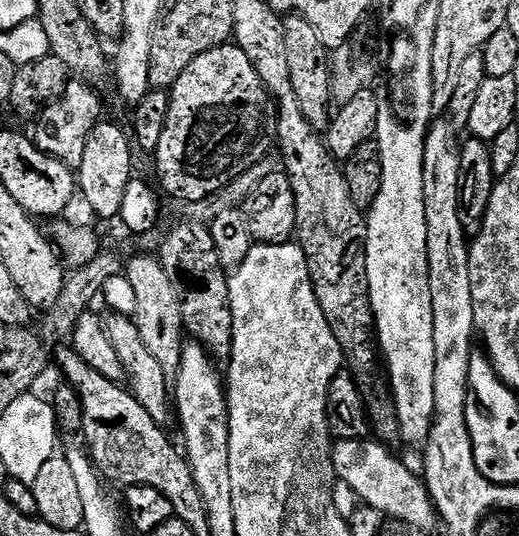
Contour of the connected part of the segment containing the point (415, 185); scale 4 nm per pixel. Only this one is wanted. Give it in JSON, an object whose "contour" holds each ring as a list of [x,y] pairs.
{"contour":[[[389,114],[377,120],[375,139],[383,166],[380,195],[367,212],[367,278],[377,342],[387,365],[387,378],[399,414],[401,439],[407,445],[423,445],[430,439],[435,410],[435,322],[431,305],[429,267],[427,266],[426,202],[423,194],[423,154],[426,134],[435,116],[411,116],[408,125],[392,120]]]}

